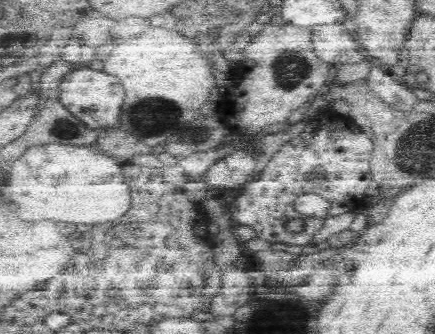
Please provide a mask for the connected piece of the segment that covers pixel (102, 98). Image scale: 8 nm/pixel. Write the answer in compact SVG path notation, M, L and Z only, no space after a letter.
M74 67L59 82L60 102L90 127L96 126L98 128L98 126L119 124L118 115L120 114L120 106L122 106L122 98L124 98L122 84L116 78L95 69Z

